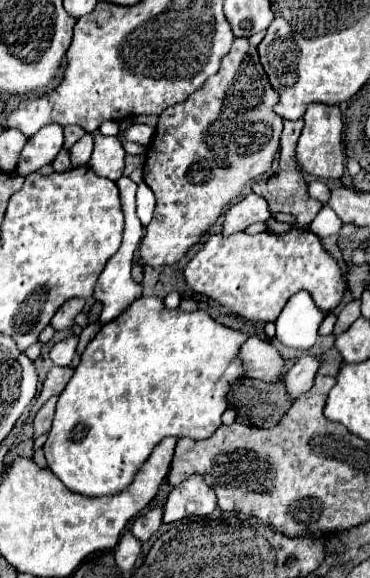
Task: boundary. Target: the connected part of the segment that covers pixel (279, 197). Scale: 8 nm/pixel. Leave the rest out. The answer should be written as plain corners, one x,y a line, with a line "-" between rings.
285,121
285,129
283,129
283,135
281,135
281,141
279,141
279,173
267,181
259,181
253,185
253,191
257,195
261,195
267,203
269,203
269,209
273,213
291,213
295,219
297,219
297,227
307,227
315,215
319,213
319,209
323,207
319,201
307,197
307,185
299,173
299,167
295,165
293,161
293,153
295,153
295,143
299,139
299,133
303,129
303,121

